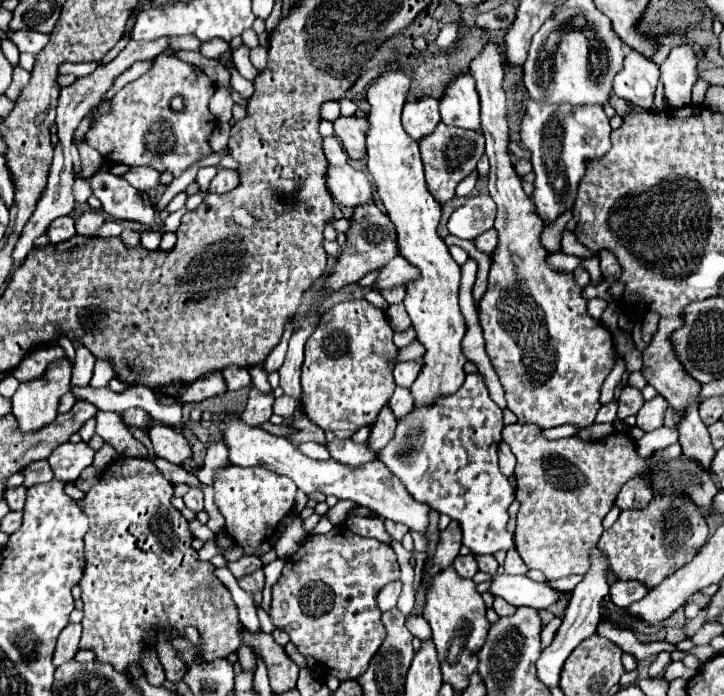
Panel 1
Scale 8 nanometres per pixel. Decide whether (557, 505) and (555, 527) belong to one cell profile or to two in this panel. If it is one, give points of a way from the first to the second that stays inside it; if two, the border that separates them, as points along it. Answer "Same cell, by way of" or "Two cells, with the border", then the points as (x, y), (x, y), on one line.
Same cell, by way of (554, 516)

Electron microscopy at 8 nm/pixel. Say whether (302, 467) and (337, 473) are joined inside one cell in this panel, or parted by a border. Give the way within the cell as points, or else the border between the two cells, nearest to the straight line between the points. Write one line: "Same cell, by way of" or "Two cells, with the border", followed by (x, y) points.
Same cell, by way of (320, 471)

